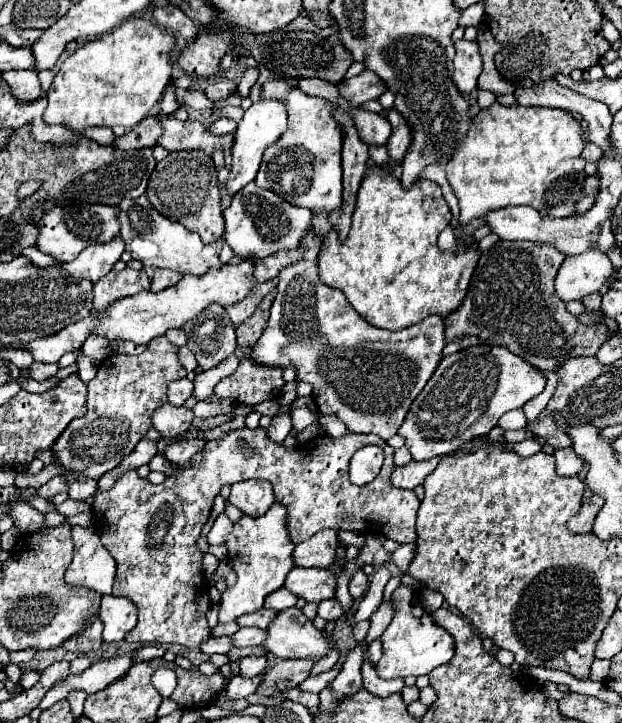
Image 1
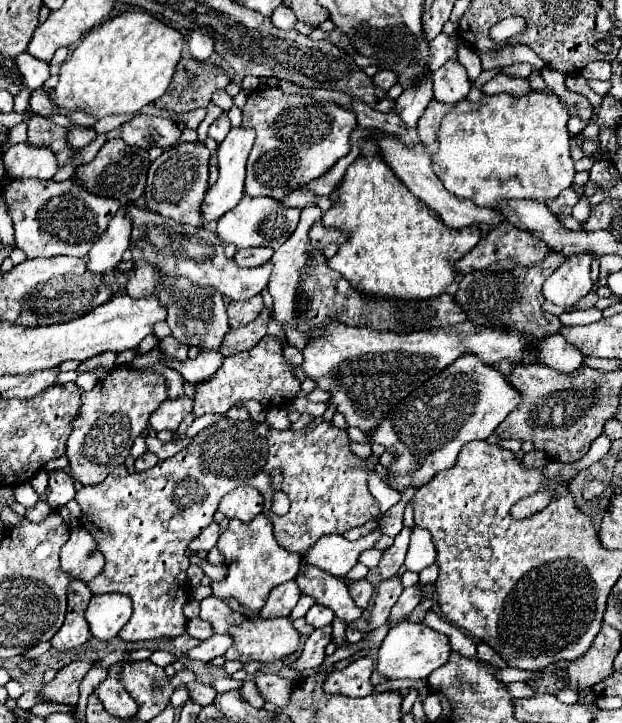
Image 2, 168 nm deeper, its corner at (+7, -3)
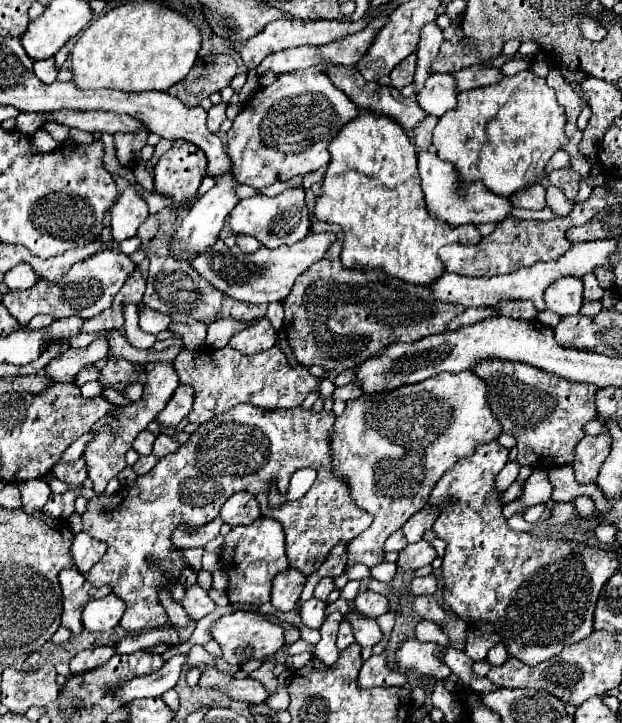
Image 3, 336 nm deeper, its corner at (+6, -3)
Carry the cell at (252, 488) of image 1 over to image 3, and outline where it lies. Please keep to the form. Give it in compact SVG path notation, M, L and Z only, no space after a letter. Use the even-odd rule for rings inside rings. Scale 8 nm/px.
M240 491L234 493L224 505L220 513L222 521L228 525L250 525L254 519L260 517L260 505L252 493Z

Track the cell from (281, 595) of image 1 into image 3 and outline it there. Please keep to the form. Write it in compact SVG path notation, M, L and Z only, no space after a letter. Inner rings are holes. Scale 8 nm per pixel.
M288 569L286 573L280 573L278 579L274 579L272 587L272 605L278 611L292 611L296 607L296 601L300 597L300 591L306 583L306 577L298 573L296 569Z

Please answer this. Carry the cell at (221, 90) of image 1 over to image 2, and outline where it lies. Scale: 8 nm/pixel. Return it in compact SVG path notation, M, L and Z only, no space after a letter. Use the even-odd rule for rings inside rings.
M181 59L169 89L155 101L155 107L175 113L207 107L211 95L219 89L225 89L229 81L227 71L219 65L207 61L201 63L197 59Z

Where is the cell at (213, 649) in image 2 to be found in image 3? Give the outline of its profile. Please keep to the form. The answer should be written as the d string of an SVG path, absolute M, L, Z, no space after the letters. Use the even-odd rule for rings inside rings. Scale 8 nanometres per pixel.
M174 655L156 673L126 681L126 685L122 685L122 689L116 691L116 695L124 703L132 699L140 699L140 697L160 697L164 691L176 685L182 665L184 665L184 655Z

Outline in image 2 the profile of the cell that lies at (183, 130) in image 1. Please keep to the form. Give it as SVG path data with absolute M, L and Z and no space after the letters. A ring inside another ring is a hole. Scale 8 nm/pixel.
M137 115L129 123L121 125L121 139L127 145L137 145L143 149L161 147L167 149L179 139L181 131L177 125L163 117L149 117L149 115Z

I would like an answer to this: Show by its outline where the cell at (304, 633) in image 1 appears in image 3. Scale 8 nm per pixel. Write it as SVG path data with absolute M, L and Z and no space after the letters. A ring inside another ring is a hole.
M236 611L220 617L212 623L212 639L216 639L222 647L222 657L230 665L244 665L250 659L262 659L274 655L284 645L284 629L280 625L268 623L264 615L252 611Z

